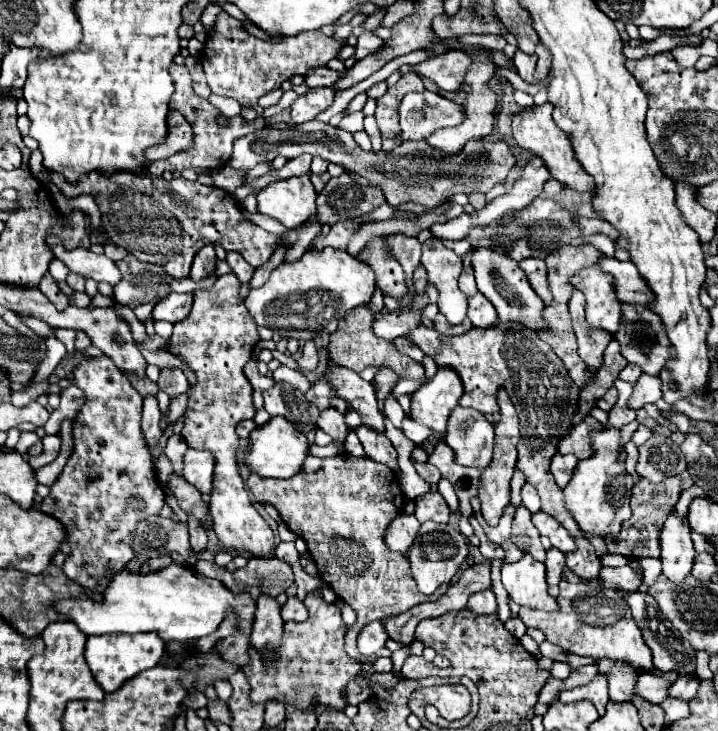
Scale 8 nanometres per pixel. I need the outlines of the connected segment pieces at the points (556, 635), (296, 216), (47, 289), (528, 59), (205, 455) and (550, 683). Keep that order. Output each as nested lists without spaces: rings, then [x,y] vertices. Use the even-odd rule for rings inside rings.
[[[561,580],[559,590],[561,592],[557,596],[557,604],[559,604],[557,612],[543,612],[531,608],[519,610],[519,616],[525,622],[525,626],[539,628],[545,634],[547,642],[557,644],[567,652],[579,656],[593,656],[593,658],[625,660],[639,670],[645,672],[653,670],[651,650],[645,646],[641,638],[641,630],[633,622],[631,608],[627,606],[619,590],[609,590],[609,588],[599,590],[599,586],[593,586],[589,582],[569,584],[565,580]]]
[[[305,176],[277,180],[257,194],[257,212],[279,220],[285,228],[297,228],[315,214],[315,190]]]
[[[49,272],[43,276],[43,280],[41,280],[41,284],[39,284],[39,290],[41,290],[59,310],[65,310],[65,308],[69,306],[69,298],[59,290],[57,280],[55,280]]]
[[[517,50],[515,56],[513,56],[513,62],[515,62],[515,66],[517,66],[519,76],[521,76],[525,82],[533,84],[533,82],[535,82],[535,64],[537,64],[537,56],[535,56],[535,54],[525,54],[525,52]]]
[[[189,448],[183,456],[185,468],[183,476],[189,484],[193,484],[201,494],[211,492],[213,486],[213,472],[215,472],[215,458],[209,450],[193,450]]]
[[[549,678],[549,680],[545,682],[545,686],[541,688],[541,692],[539,692],[539,702],[551,704],[551,702],[557,698],[557,694],[561,692],[561,686],[563,686],[563,680],[559,680],[559,678]]]

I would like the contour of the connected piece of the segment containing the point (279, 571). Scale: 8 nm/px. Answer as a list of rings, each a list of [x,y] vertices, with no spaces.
[[[249,558],[245,568],[235,572],[223,572],[221,582],[233,594],[249,594],[253,600],[259,596],[279,596],[293,584],[291,566],[283,560],[257,560]]]

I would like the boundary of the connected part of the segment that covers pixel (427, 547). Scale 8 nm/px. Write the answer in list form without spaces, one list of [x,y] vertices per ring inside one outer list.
[[[461,532],[417,534],[415,542],[409,548],[411,574],[413,574],[417,586],[423,594],[433,594],[443,582],[451,582],[455,578],[459,566],[465,562],[465,558],[467,558],[467,542],[465,542],[465,536]]]

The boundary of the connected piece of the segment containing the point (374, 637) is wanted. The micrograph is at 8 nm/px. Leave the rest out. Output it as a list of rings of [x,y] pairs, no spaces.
[[[369,622],[365,628],[361,628],[361,632],[357,636],[359,650],[365,656],[373,656],[379,648],[383,648],[383,644],[385,644],[387,638],[389,636],[387,636],[385,628],[381,626],[381,622]]]

